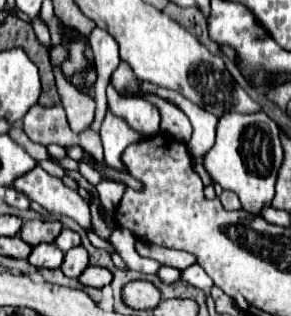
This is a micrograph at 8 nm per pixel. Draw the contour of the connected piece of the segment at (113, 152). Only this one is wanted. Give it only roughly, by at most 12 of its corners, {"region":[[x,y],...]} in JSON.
{"region":[[109,109],[101,123],[105,161],[121,169],[121,153],[143,135]]}

